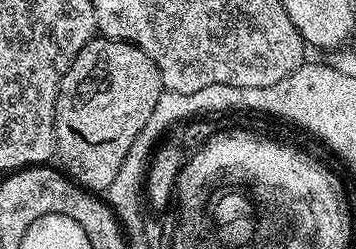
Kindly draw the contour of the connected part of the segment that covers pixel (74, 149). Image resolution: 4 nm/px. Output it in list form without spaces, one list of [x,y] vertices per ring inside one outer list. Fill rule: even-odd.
[[[95,36],[79,51],[76,59],[72,59],[64,79],[60,79],[54,112],[54,147],[57,160],[62,160],[61,168],[83,189],[105,194],[106,189],[112,187],[112,179],[116,179],[120,163],[124,163],[124,155],[128,155],[128,147],[132,147],[132,139],[136,139],[136,135],[144,131],[144,123],[152,119],[152,111],[156,111],[162,92],[160,71],[145,51],[128,41]]]

